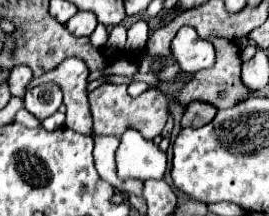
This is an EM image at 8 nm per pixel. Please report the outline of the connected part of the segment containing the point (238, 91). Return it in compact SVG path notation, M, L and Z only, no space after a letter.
M211 37L211 43L217 51L217 61L213 67L199 71L193 75L191 81L187 81L183 85L183 89L175 95L175 99L179 99L179 103L183 107L187 107L191 101L205 101L209 105L213 105L215 109L229 109L235 107L237 103L241 103L241 99L247 99L251 95L251 91L245 87L245 83L241 83L241 49L233 39L225 39L225 37Z

